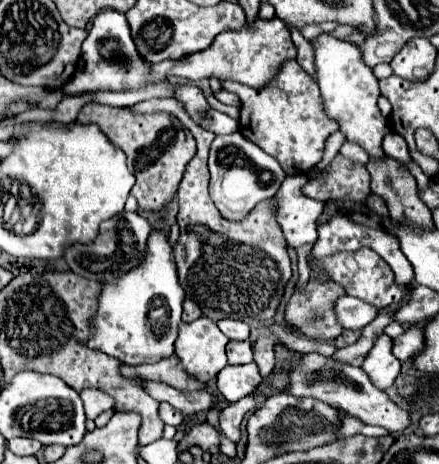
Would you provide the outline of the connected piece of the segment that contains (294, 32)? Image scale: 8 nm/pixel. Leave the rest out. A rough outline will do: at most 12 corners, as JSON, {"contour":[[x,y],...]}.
{"contour":[[287,28],[297,46],[297,64],[313,76],[311,48],[299,28]]}

